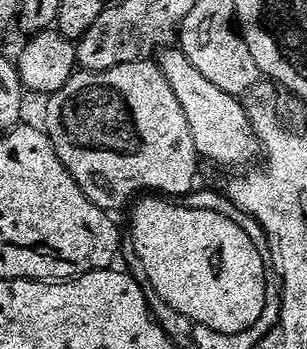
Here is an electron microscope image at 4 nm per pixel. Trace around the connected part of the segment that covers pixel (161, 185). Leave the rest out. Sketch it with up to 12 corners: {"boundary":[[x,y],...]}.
{"boundary":[[153,59],[75,71],[46,136],[96,206],[182,198],[200,157]]}

